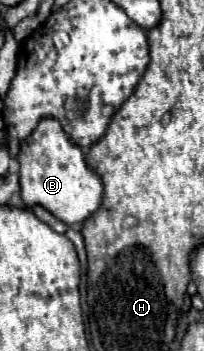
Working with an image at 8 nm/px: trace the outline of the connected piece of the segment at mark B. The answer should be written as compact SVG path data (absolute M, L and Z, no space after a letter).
M40 120L30 138L20 144L18 162L22 200L28 206L40 204L68 226L84 222L92 212L98 210L102 202L102 180L88 168L82 150L70 142L58 120Z

